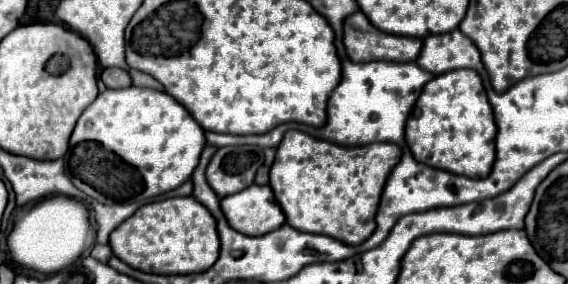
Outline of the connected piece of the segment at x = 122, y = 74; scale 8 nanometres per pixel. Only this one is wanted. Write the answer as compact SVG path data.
M108 67L108 69L104 69L102 75L100 75L100 79L110 89L122 89L122 87L130 87L132 85L130 75L124 69L120 69L120 67Z

